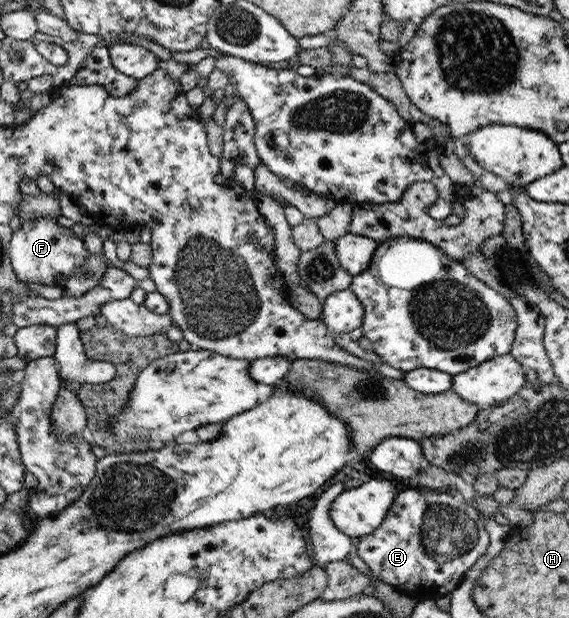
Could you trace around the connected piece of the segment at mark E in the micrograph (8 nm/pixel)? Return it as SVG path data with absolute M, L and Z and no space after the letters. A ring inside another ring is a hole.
M422 488L399 492L390 505L385 519L372 533L361 536L358 542L358 556L368 564L373 575L381 582L391 585L400 593L422 600L436 600L450 595L463 582L465 573L487 551L490 535L484 519L472 505L459 501L445 491L431 491Z

